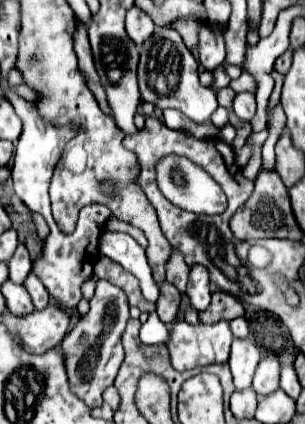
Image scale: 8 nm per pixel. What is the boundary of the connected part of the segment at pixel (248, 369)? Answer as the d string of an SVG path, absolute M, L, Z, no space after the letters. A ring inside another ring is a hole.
M252 338L233 340L228 364L238 390L252 386L252 376L260 360L262 360L262 350L254 344Z

